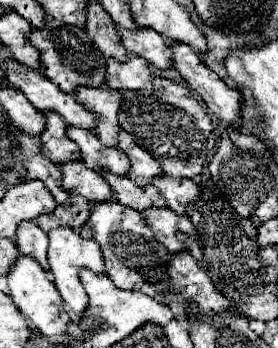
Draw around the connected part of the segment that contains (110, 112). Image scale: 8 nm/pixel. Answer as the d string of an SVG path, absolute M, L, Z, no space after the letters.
M80 87L76 91L76 101L80 101L90 113L96 115L96 137L104 145L118 147L118 135L122 133L122 127L118 123L118 113L122 109L122 93L108 87Z

